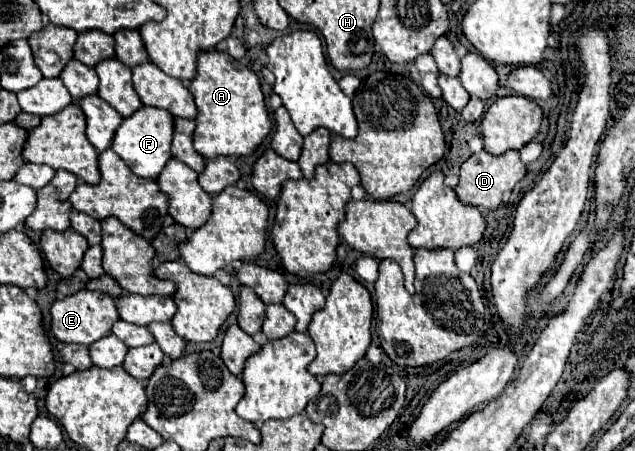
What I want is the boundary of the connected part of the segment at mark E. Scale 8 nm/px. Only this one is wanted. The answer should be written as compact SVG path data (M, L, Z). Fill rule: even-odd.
M80 290L76 294L66 296L64 300L54 300L50 308L50 334L60 342L74 342L90 346L92 342L100 340L102 336L110 334L112 324L118 320L114 298L100 292Z

